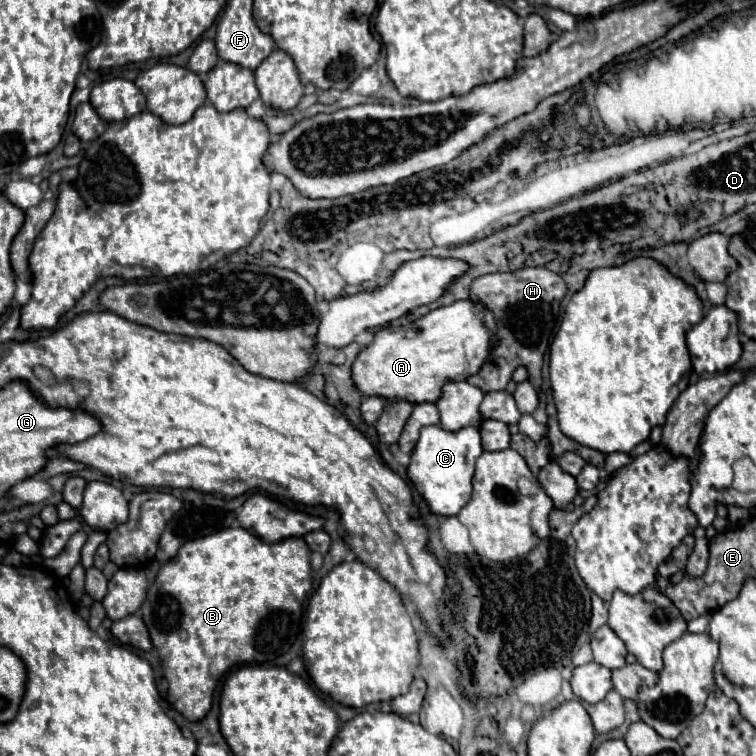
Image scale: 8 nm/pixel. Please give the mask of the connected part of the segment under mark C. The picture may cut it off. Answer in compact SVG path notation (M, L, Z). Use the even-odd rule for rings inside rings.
M439 424L425 426L411 454L407 466L407 476L415 490L423 496L429 510L441 516L455 516L471 498L471 478L475 470L475 460L483 452L479 428L467 426L457 432L443 430Z

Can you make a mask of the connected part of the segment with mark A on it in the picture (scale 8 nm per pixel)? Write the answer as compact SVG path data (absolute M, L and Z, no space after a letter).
M459 300L435 308L427 316L415 320L413 328L385 326L353 362L351 378L355 388L363 396L379 396L387 402L435 402L445 382L465 380L481 368L495 340L493 326L493 314L473 300Z

